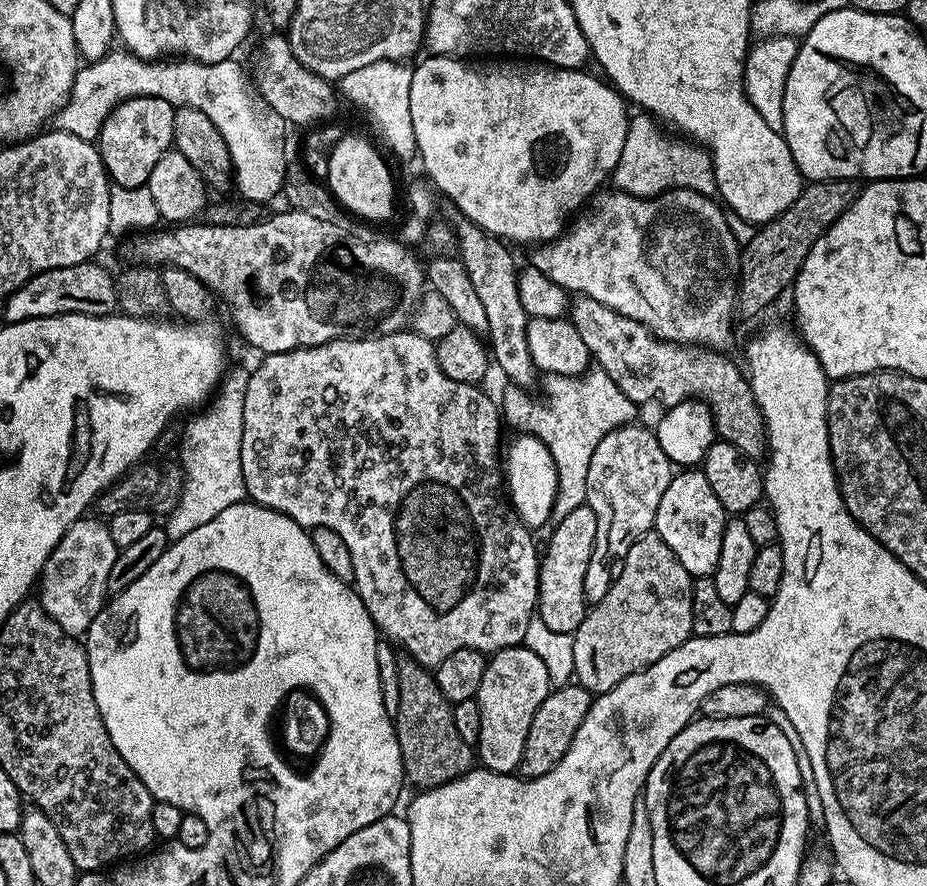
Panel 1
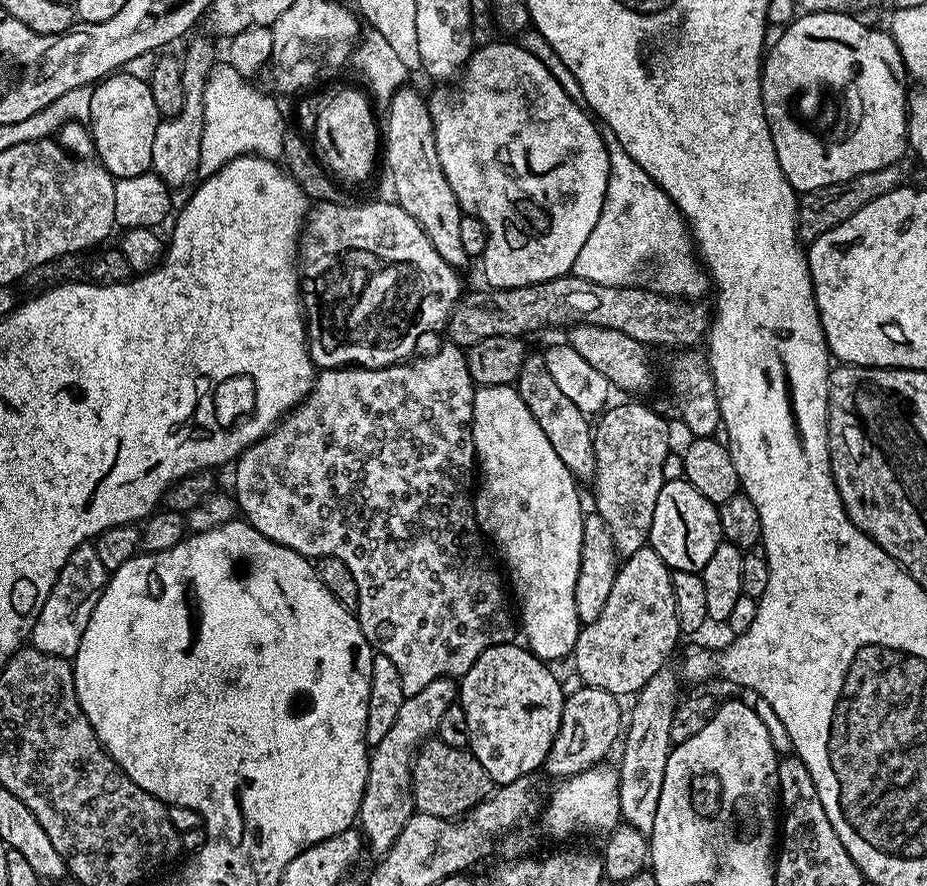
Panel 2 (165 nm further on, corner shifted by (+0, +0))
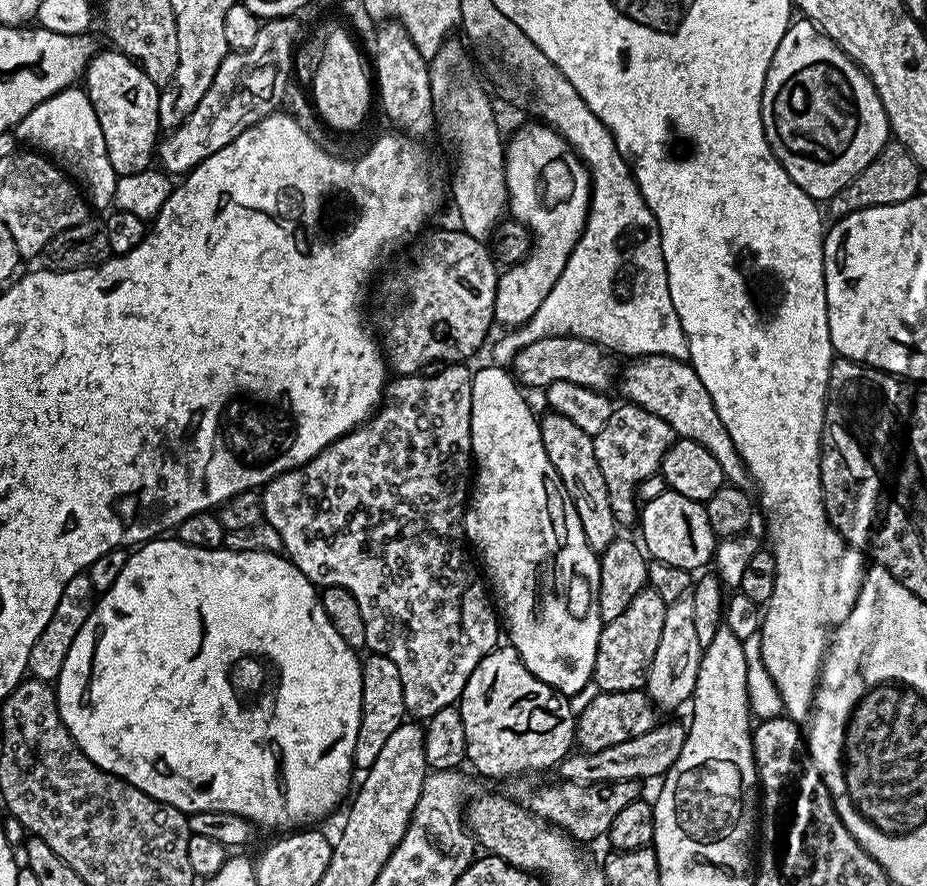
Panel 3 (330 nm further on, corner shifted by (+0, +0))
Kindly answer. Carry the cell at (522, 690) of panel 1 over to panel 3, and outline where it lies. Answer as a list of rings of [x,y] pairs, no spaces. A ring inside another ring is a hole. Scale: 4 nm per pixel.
[[[510,646],[493,648],[482,662],[478,662],[478,666],[474,666],[474,674],[470,674],[458,701],[462,726],[466,726],[467,763],[472,763],[484,776],[516,776],[519,772],[555,769],[573,751],[576,738],[577,715],[571,712],[568,699],[567,695],[530,674],[518,650]]]

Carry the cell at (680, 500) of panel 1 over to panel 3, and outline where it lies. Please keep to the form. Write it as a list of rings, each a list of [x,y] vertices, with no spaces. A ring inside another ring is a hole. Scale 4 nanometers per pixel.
[[[664,491],[639,509],[638,529],[644,535],[643,547],[653,560],[670,562],[670,566],[682,566],[697,570],[713,559],[718,537],[710,530],[706,510],[699,500],[682,498],[677,492]]]

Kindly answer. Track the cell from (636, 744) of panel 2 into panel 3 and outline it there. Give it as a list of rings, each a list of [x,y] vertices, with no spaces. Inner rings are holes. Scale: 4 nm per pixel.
[[[686,595],[668,605],[658,650],[654,653],[654,662],[650,662],[648,667],[644,690],[657,709],[675,711],[681,707],[676,696],[690,698],[694,694],[694,686],[698,682],[698,662],[702,662],[703,653],[704,645],[698,642],[694,627],[694,602],[691,595]]]

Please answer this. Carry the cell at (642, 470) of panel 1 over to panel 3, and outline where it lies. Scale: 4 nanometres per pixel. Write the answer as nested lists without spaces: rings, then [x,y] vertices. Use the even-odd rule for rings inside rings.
[[[627,402],[617,405],[609,421],[593,437],[595,458],[599,460],[602,478],[605,479],[610,508],[617,525],[635,525],[639,519],[639,487],[650,475],[660,469],[666,450],[676,439],[672,427],[662,418]]]

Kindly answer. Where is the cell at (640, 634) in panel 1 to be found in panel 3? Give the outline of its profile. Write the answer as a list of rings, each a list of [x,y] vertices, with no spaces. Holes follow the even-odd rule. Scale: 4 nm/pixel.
[[[645,586],[630,602],[630,606],[626,606],[626,610],[622,610],[622,614],[614,618],[614,622],[601,627],[598,654],[592,671],[592,680],[598,684],[601,692],[635,692],[645,687],[648,667],[650,662],[654,662],[654,653],[658,650],[662,622],[666,618],[667,609],[668,605],[662,602],[662,598],[658,598],[658,594],[654,594],[652,588]]]

